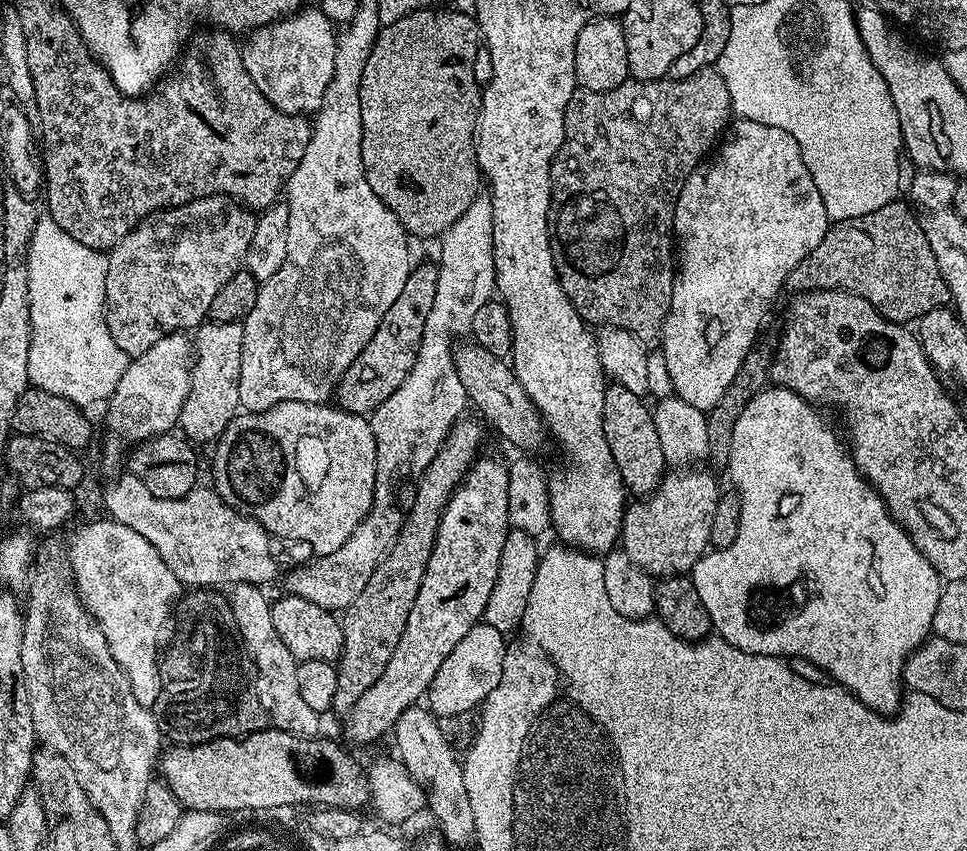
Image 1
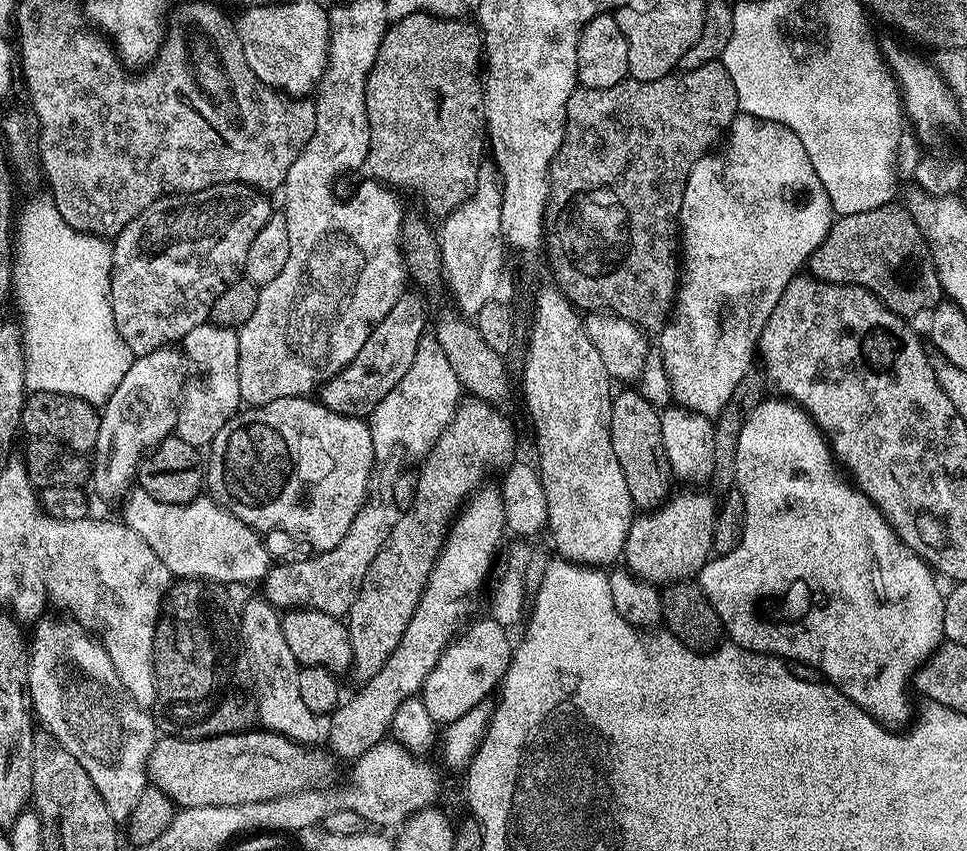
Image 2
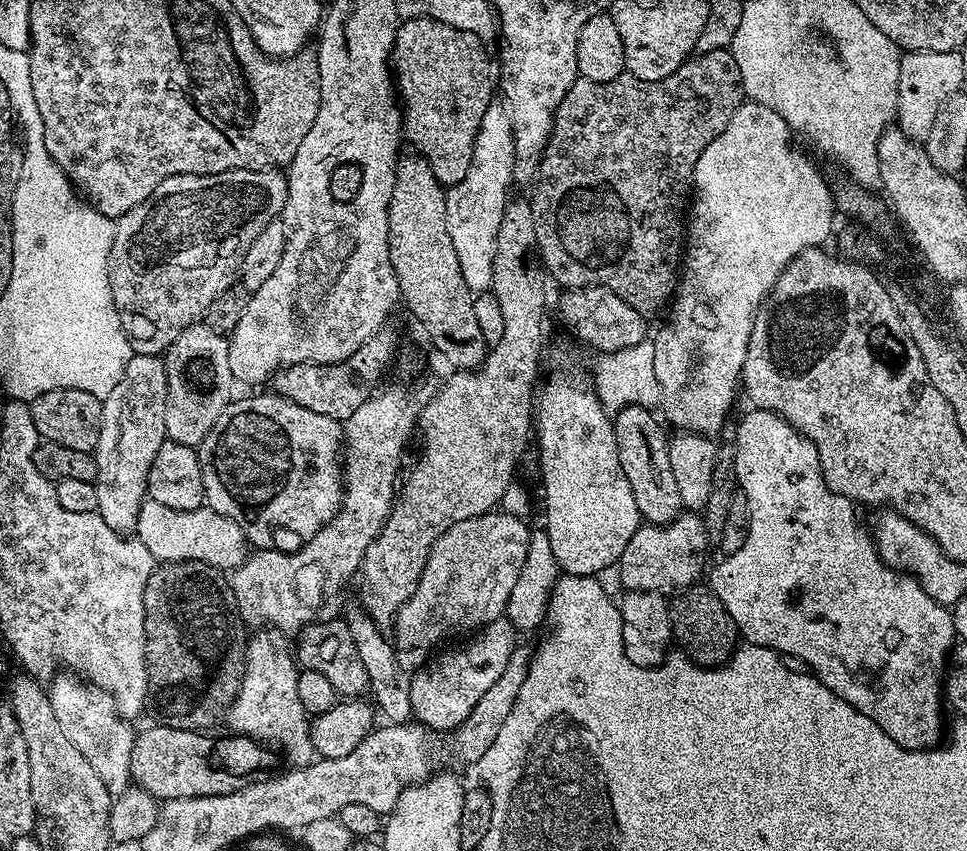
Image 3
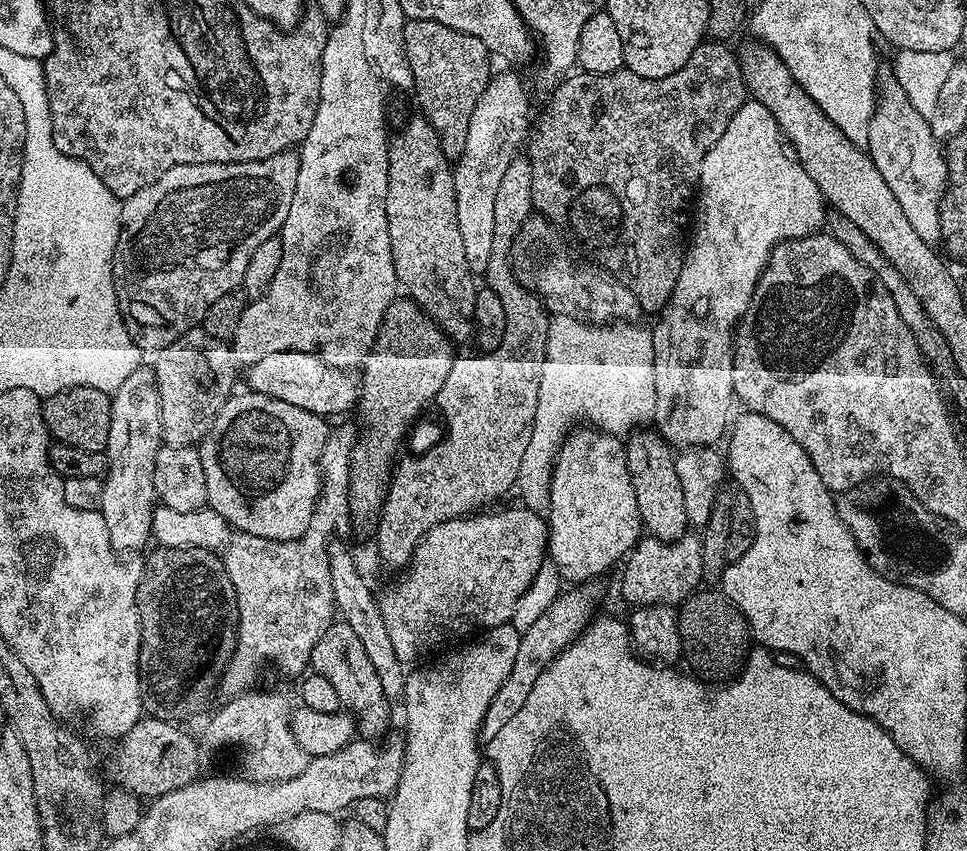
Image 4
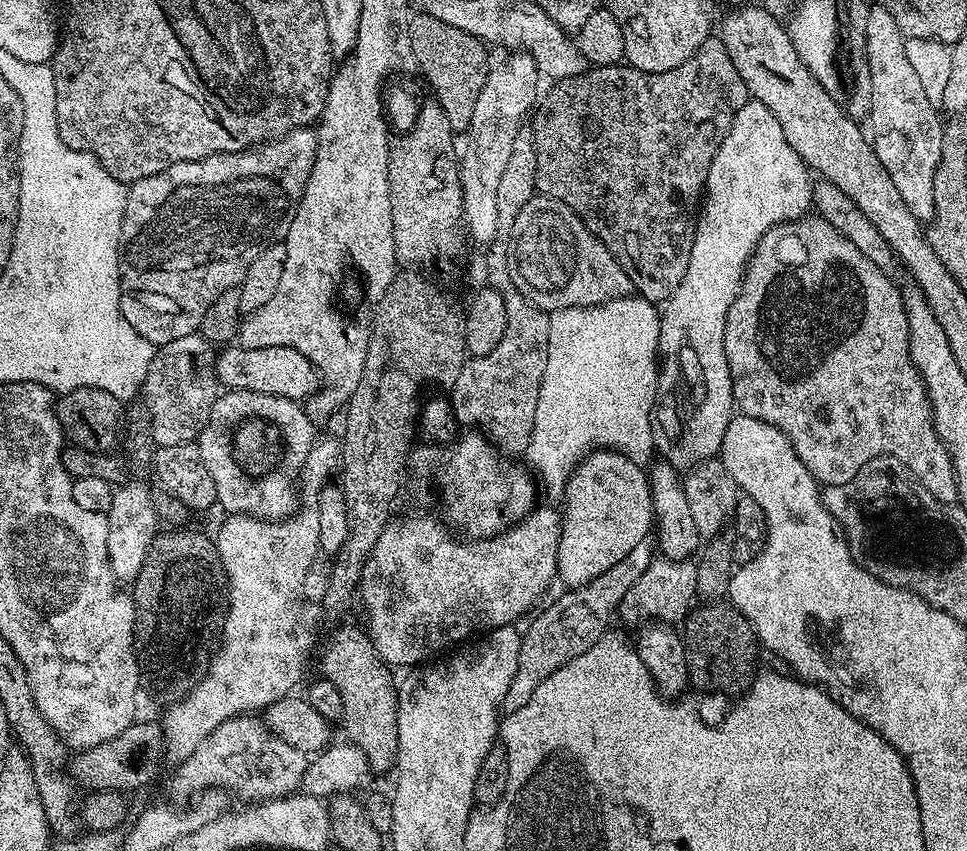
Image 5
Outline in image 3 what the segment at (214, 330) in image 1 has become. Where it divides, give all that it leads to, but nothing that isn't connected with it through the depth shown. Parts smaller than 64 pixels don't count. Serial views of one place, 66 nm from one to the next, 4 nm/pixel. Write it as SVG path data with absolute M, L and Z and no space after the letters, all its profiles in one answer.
M201 322L192 324L162 356L166 370L166 437L196 448L218 422L222 410L233 399L234 381L230 370L230 350L225 337L214 334Z

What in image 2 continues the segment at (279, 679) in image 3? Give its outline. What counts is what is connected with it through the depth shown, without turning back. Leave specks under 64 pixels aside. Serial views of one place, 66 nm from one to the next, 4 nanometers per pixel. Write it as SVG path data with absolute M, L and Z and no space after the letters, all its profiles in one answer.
M267 599L252 600L243 609L239 609L240 639L246 649L246 656L252 659L252 668L256 671L256 712L260 715L263 727L267 730L283 729L290 736L300 740L315 739L316 729L322 724L318 717L302 702L298 691L298 674L301 665L296 663L294 654L290 654L290 645L286 643L286 634L282 634L281 613Z

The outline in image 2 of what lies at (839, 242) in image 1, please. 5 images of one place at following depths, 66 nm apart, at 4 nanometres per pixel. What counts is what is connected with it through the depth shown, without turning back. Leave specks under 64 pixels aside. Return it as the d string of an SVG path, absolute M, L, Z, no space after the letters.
M903 203L883 204L874 210L862 210L862 214L846 214L833 219L826 238L820 248L814 250L810 261L811 273L820 280L836 284L861 284L869 288L895 316L911 318L919 312L927 313L942 300L940 280L936 277L936 267L928 243L918 230L914 218Z

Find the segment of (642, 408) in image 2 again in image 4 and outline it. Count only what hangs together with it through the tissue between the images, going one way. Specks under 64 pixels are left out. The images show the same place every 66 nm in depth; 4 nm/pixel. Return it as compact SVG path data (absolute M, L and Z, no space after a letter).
M637 430L627 437L626 451L628 453L628 469L634 482L634 496L638 498L638 510L643 531L651 539L662 542L674 542L689 531L690 525L686 518L686 505L682 499L682 482L678 482L676 456L672 445L665 442L660 433L655 430Z

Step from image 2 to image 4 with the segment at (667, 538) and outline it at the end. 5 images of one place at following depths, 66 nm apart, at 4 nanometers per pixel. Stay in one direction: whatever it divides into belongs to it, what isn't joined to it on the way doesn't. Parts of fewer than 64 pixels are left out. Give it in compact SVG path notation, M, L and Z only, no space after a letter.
M686 534L674 542L662 542L651 538L641 539L636 547L628 553L622 568L625 568L625 572L624 581L620 584L620 592L624 595L628 606L679 605L697 591L701 587L700 580L705 579L700 536Z

